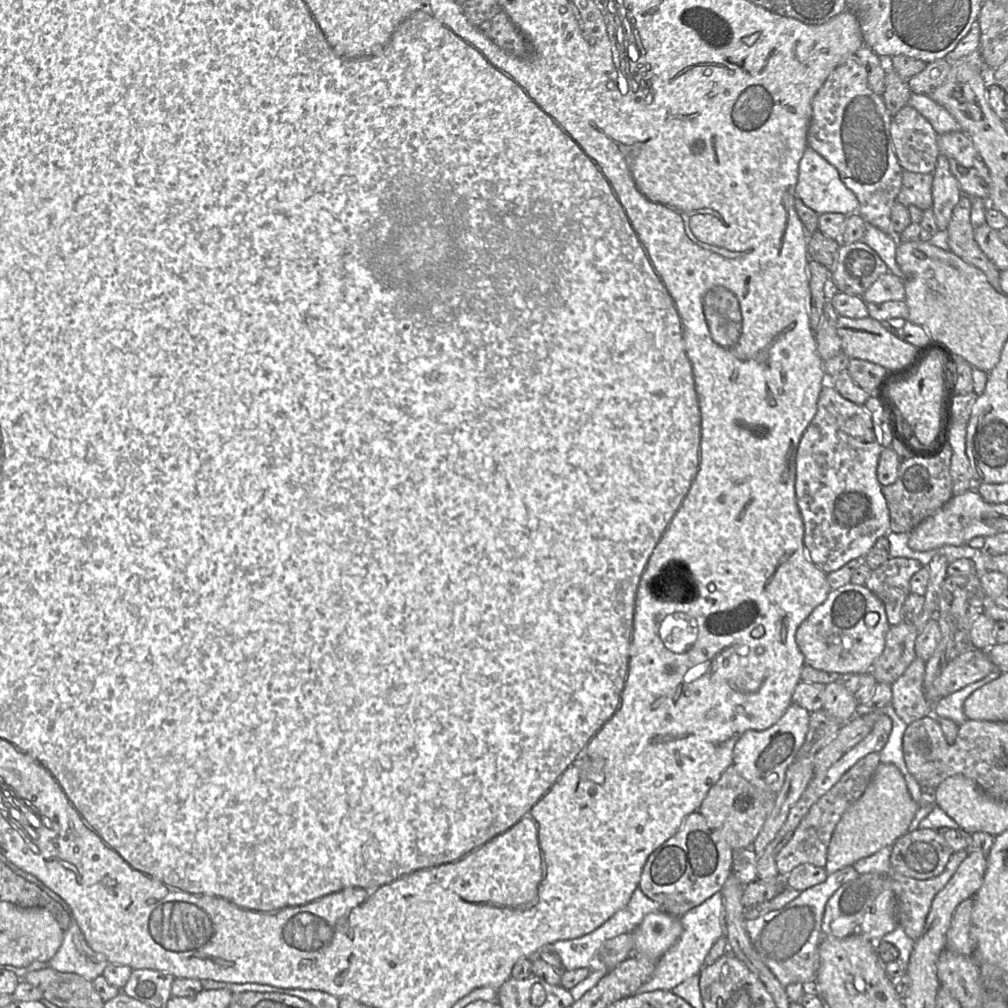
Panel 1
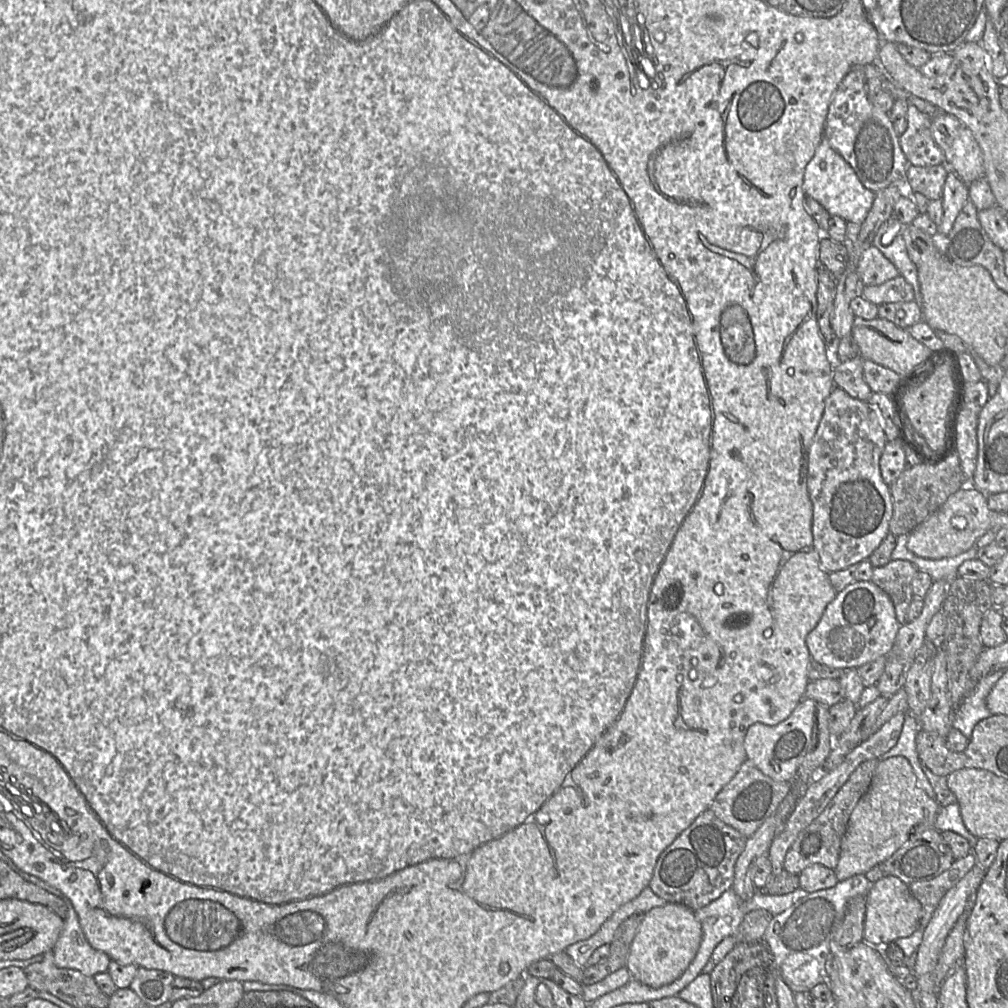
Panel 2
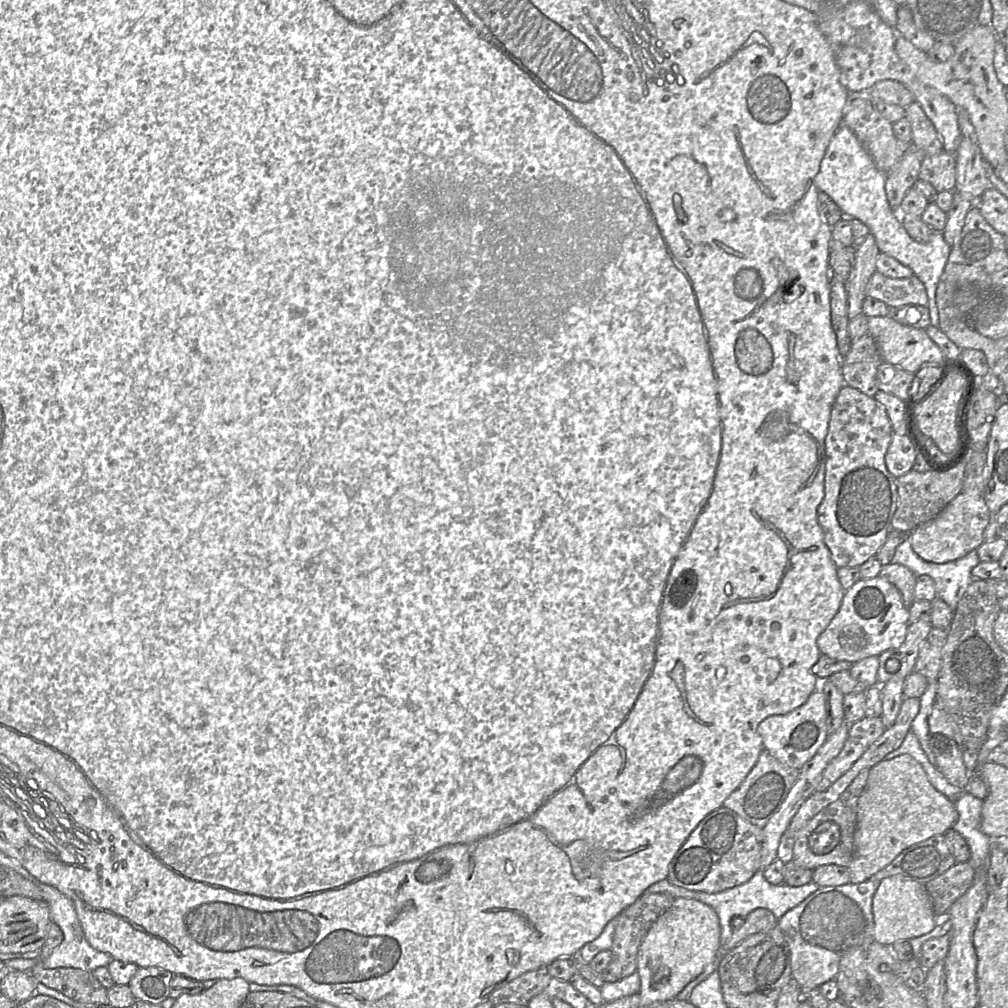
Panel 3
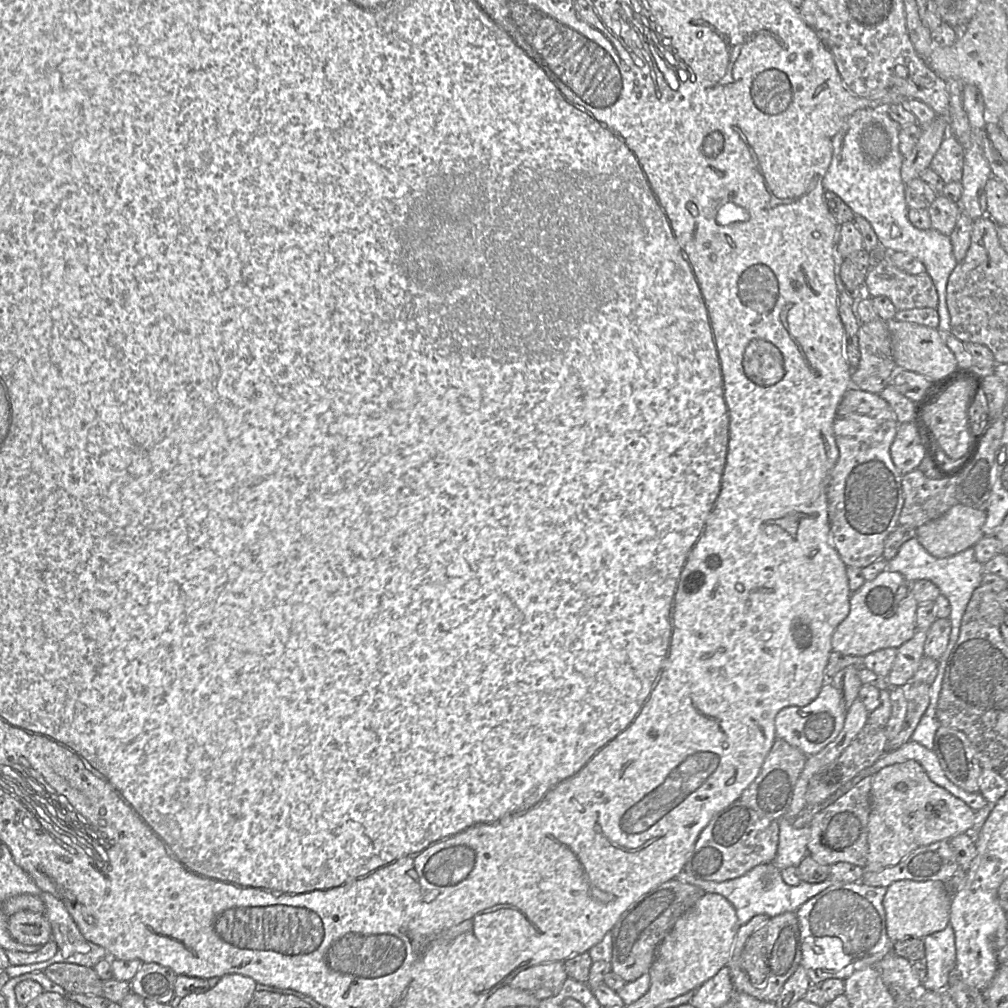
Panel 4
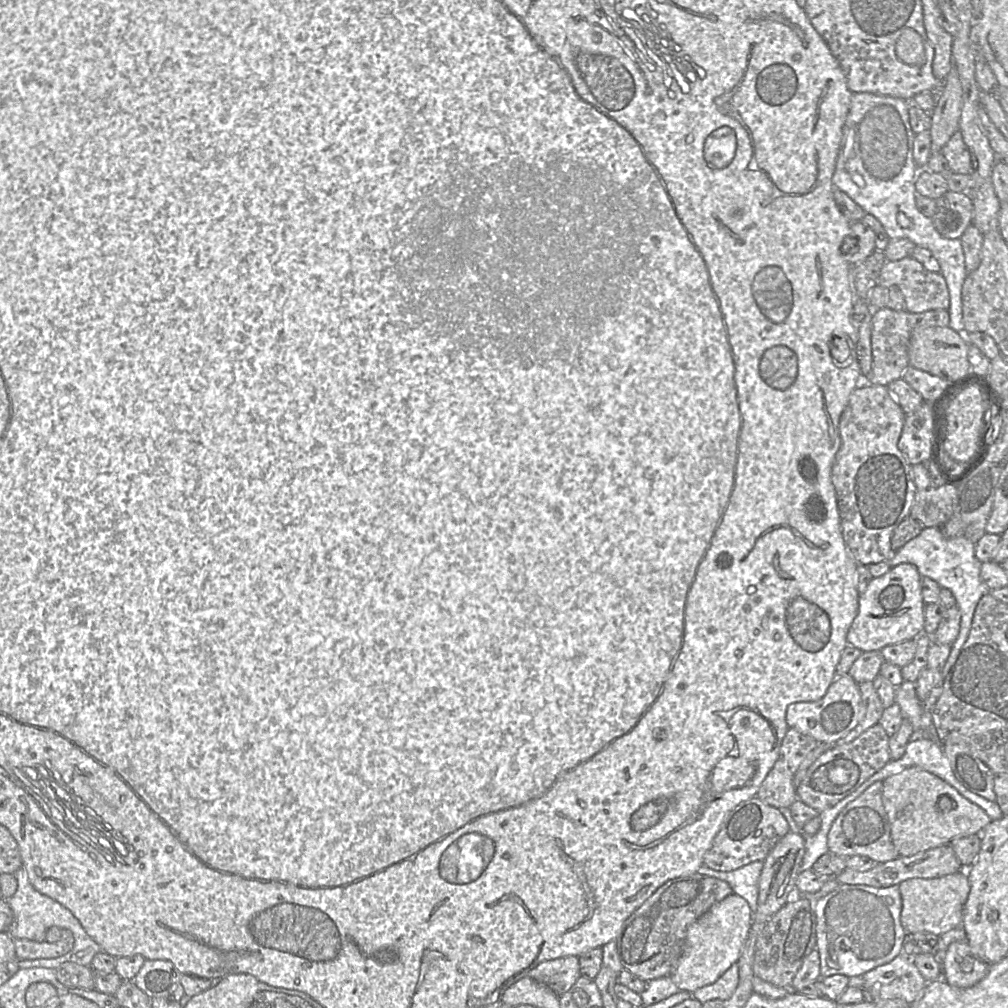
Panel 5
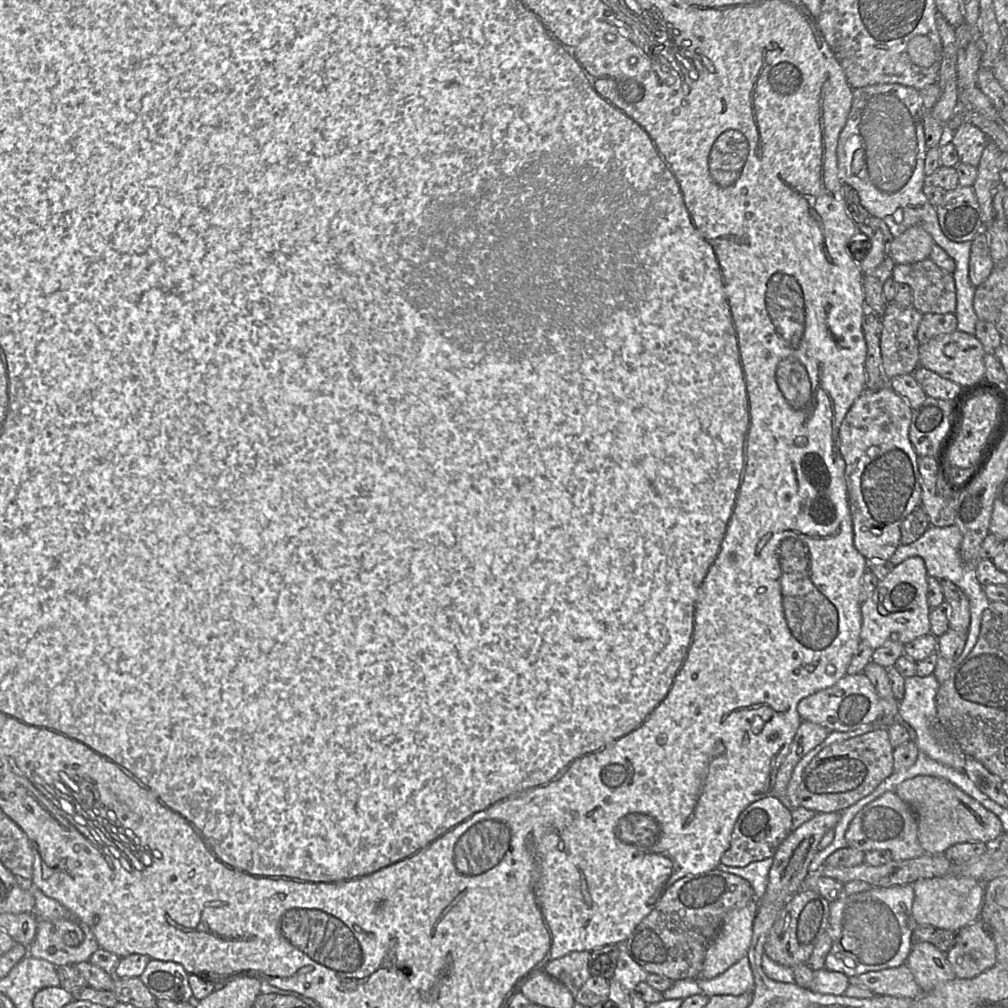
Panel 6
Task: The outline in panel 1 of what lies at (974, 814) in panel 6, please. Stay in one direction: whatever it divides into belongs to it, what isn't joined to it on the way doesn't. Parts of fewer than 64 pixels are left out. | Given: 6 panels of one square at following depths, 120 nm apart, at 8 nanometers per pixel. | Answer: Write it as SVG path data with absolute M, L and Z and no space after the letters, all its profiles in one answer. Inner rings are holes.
M880 762L861 798L842 815L836 825L827 852L825 870L828 875L856 861L871 856L894 843L909 832L920 805L908 791L900 770L891 763Z

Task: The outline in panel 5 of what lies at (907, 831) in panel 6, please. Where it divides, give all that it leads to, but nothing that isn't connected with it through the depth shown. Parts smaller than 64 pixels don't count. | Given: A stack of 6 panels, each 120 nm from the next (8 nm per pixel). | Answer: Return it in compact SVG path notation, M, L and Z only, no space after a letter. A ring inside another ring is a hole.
M875 782L843 808L827 835L830 853L845 858L865 856L877 863L892 861L899 857L891 839L890 823L883 805L882 793L882 782Z

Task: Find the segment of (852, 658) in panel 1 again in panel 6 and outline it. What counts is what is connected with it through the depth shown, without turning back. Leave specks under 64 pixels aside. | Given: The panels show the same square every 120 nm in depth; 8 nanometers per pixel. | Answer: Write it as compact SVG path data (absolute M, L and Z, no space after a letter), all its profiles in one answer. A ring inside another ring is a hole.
M910 557L900 564L878 584L873 593L861 603L862 624L860 637L874 650L890 644L907 644L931 632L928 603L928 573L924 560Z

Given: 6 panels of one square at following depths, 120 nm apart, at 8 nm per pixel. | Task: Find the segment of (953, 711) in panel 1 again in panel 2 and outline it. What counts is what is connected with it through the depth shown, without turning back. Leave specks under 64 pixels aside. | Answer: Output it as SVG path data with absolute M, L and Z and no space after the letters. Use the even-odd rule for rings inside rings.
M998 670L980 678L973 692L963 701L957 710L952 726L970 739L975 726L992 715L986 705L986 698L994 685L1002 678L1005 670Z

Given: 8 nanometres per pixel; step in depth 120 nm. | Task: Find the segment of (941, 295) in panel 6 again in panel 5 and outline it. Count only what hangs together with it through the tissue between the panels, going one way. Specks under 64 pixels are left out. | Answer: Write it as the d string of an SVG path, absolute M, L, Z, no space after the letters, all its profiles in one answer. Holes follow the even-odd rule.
M911 257L886 261L877 285L887 289L898 287L909 313L948 310L950 305L949 291L943 275L925 269L919 261Z

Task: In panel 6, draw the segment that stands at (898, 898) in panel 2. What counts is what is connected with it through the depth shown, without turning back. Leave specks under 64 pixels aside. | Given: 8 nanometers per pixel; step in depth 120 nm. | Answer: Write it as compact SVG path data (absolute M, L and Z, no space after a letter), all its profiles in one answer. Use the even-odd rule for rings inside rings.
M946 875L924 878L912 884L914 900L912 914L918 925L957 932L979 920L984 901L984 883L969 877Z

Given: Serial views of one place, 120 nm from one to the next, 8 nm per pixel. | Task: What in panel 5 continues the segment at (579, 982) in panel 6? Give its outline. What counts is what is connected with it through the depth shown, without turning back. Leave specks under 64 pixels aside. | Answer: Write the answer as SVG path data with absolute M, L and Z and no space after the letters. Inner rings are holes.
M568 956L542 962L530 970L527 976L548 986L560 997L581 977L579 958Z

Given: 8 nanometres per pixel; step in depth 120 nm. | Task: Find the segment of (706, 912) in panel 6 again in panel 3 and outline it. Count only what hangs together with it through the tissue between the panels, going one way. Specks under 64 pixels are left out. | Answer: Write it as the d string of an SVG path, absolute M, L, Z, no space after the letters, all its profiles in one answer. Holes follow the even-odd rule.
M652 893L642 894L633 904L624 909L616 917L616 926L613 935L612 960L600 972L605 982L617 982L633 974L637 970L637 954L639 947L651 926L674 903L675 898L669 894Z

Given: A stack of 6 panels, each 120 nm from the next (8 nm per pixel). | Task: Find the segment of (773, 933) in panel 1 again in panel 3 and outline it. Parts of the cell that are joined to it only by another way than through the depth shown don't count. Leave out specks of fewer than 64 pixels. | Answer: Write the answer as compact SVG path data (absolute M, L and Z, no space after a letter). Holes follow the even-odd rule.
M867 880L858 884L848 883L840 886L832 886L832 887L822 887L817 891L808 896L805 900L803 900L799 905L794 907L793 909L786 912L778 921L777 927L783 932L786 942L788 944L791 956L791 970L792 970L792 980L799 986L802 991L807 991L815 988L819 988L825 982L830 980L834 980L838 970L839 970L839 962L842 956L853 947L866 947L869 943L873 941L873 929L874 929L874 920L872 913L872 900L873 895L875 894L879 882L874 880Z

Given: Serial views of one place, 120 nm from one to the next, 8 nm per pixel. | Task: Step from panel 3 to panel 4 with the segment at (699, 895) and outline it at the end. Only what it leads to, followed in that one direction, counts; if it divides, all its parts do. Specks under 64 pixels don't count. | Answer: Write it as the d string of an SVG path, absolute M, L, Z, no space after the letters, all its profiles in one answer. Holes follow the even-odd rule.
M772 862L757 865L744 875L723 882L697 879L683 870L676 879L695 885L705 893L715 893L726 898L734 907L740 925L759 914L772 918L785 912L796 912L801 905L833 884L831 880L826 879L820 883L801 882L799 885L789 886L782 880L780 870Z

